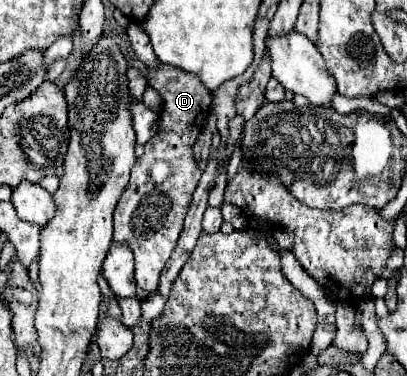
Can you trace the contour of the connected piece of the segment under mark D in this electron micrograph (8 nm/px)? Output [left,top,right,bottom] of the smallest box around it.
[113,65,211,301]

